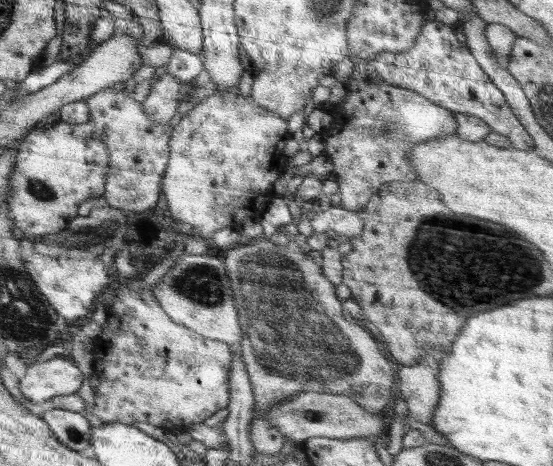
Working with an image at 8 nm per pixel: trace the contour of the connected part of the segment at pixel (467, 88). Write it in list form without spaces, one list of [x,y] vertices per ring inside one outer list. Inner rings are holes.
[[[437,20],[425,22],[424,26],[420,29],[418,37],[416,37],[415,43],[407,51],[403,53],[381,52],[369,64],[374,69],[377,77],[381,77],[383,82],[417,92],[419,95],[423,95],[423,97],[430,99],[433,103],[441,105],[449,111],[471,114],[478,117],[485,121],[493,132],[509,139],[514,148],[521,151],[535,149],[533,138],[511,111],[504,93],[500,89],[497,89],[497,86],[481,70],[481,66],[471,55],[468,47],[463,42],[457,40],[451,26]]]

